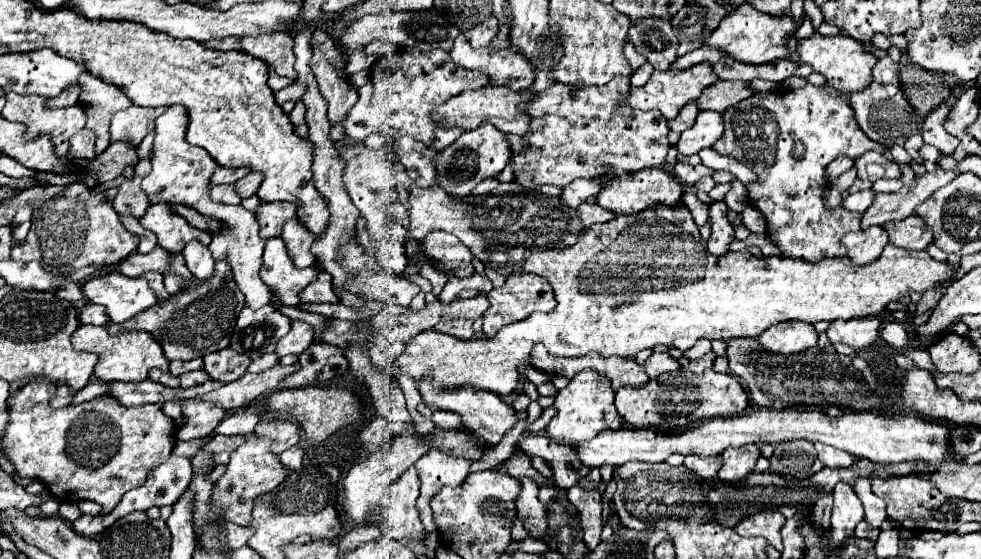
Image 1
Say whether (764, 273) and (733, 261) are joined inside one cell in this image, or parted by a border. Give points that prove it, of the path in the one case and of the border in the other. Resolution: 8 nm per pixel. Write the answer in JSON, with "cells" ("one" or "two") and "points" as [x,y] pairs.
{"cells":"one","points":[[745,277]]}

